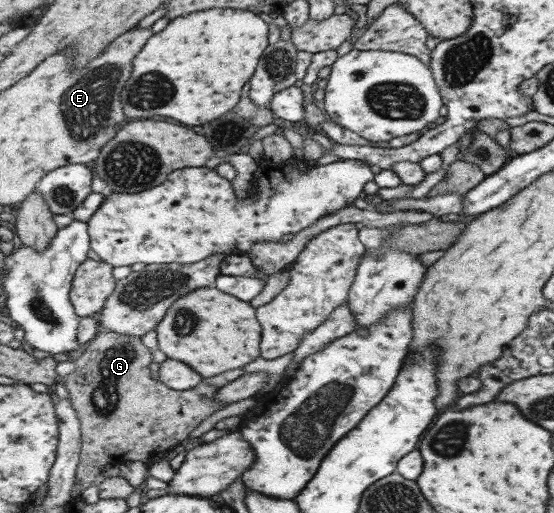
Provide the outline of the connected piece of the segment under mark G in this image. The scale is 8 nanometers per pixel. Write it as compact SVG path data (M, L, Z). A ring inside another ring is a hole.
M101 331L96 339L88 342L86 350L75 361L74 371L65 377L64 387L80 419L82 453L76 475L76 483L80 485L80 489L94 485L98 475L104 475L104 470L114 465L122 468L122 465L132 461L157 463L165 459L178 444L192 445L190 433L204 419L226 407L226 402L216 400L222 389L216 385L202 383L189 391L175 391L160 379L156 381L150 371L150 365L154 363L152 350L144 345L140 337Z

